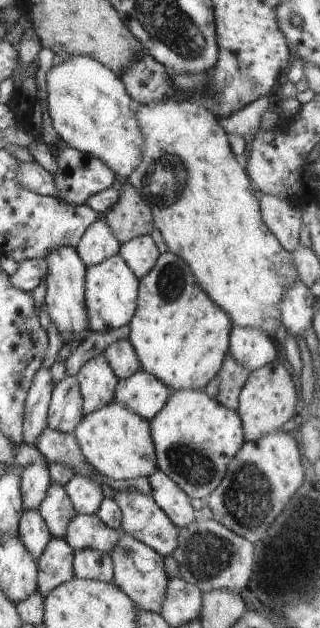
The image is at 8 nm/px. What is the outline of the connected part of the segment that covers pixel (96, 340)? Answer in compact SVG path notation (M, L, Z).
M129 325L118 327L113 331L106 331L106 333L95 332L92 330L84 333L84 341L70 353L65 361L66 372L65 375L74 377L79 371L80 366L86 361L90 361L96 355L102 355L109 345L115 341L128 338L130 333Z

